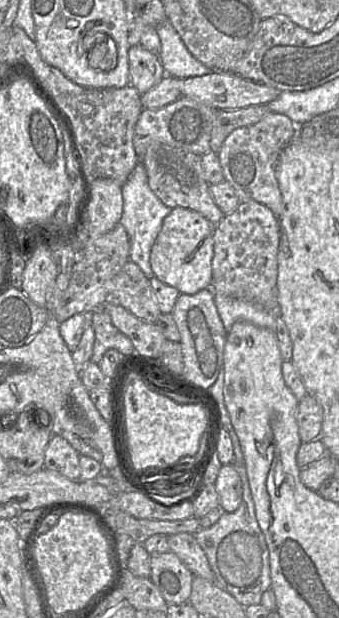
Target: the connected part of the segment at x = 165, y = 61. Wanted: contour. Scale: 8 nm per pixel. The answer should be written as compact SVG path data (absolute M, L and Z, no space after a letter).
M168 19L155 26L155 29L161 43L161 49L157 56L166 75L184 79L212 72L188 51Z

